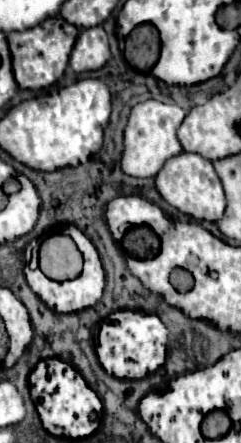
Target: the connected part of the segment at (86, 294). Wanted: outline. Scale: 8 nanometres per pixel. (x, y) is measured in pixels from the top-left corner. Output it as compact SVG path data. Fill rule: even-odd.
M67 225L65 231L79 247L79 251L83 253L83 259L85 259L85 265L83 265L83 271L77 279L71 279L71 281L63 281L63 283L55 283L53 279L45 277L39 269L31 271L29 267L25 269L25 277L27 277L27 283L31 285L33 293L43 301L47 303L47 307L51 311L59 311L59 313L77 313L77 311L83 311L87 307L93 307L95 303L101 301L103 297L103 287L105 287L105 271L103 271L103 265L101 265L101 259L97 255L97 249L93 247L93 243L75 227L75 225Z

